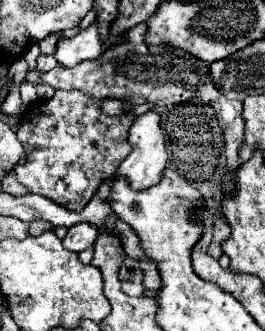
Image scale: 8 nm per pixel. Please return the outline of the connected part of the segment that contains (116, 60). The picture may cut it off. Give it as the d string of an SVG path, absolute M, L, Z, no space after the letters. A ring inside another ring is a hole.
M145 22L133 26L125 40L119 44L109 46L97 60L85 60L83 64L75 64L73 68L55 66L49 72L39 72L39 68L33 68L27 72L24 82L37 84L49 84L53 88L61 90L83 90L93 98L119 98L129 100L133 104L151 102L155 106L169 106L179 102L205 102L215 108L215 116L221 124L223 136L225 136L225 154L227 154L227 174L223 176L223 186L233 188L233 180L229 172L233 172L239 166L239 146L243 144L243 118L241 110L243 104L239 100L227 100L221 96L221 92L213 86L209 76L209 64L197 60L189 52L169 48L169 46L149 46L143 40L145 34Z

